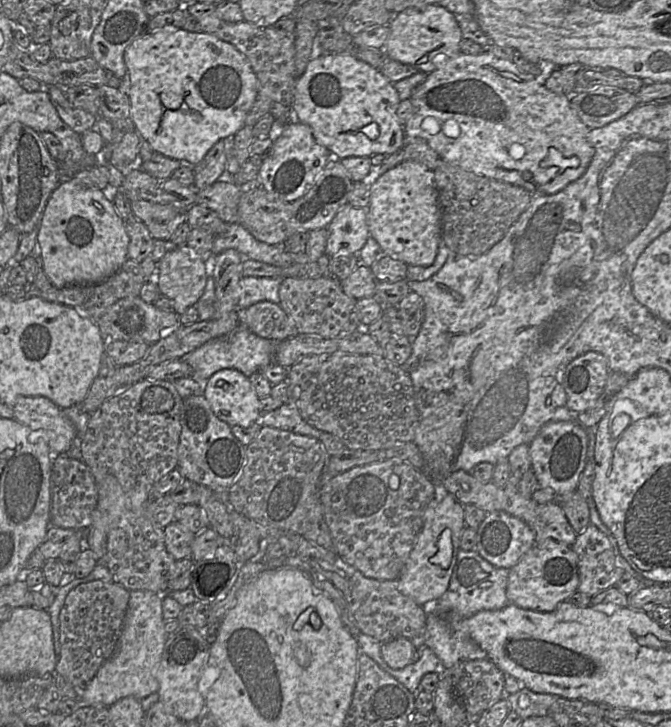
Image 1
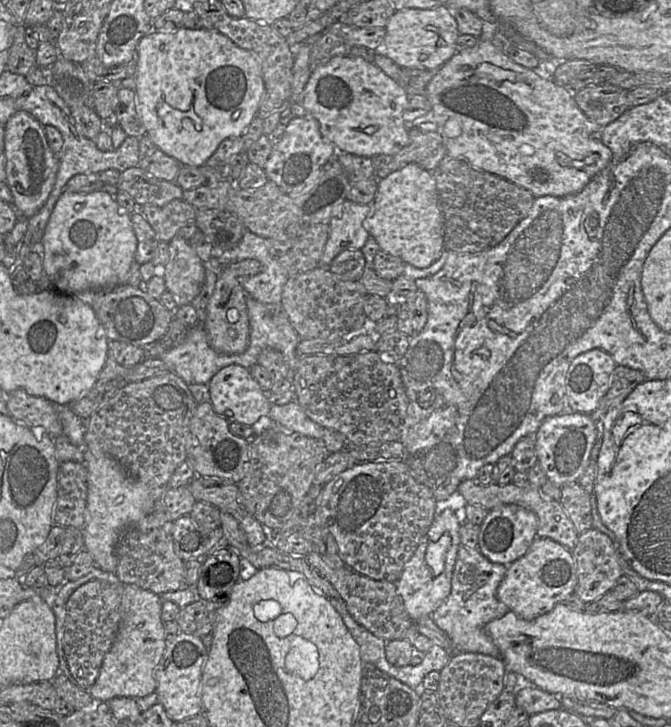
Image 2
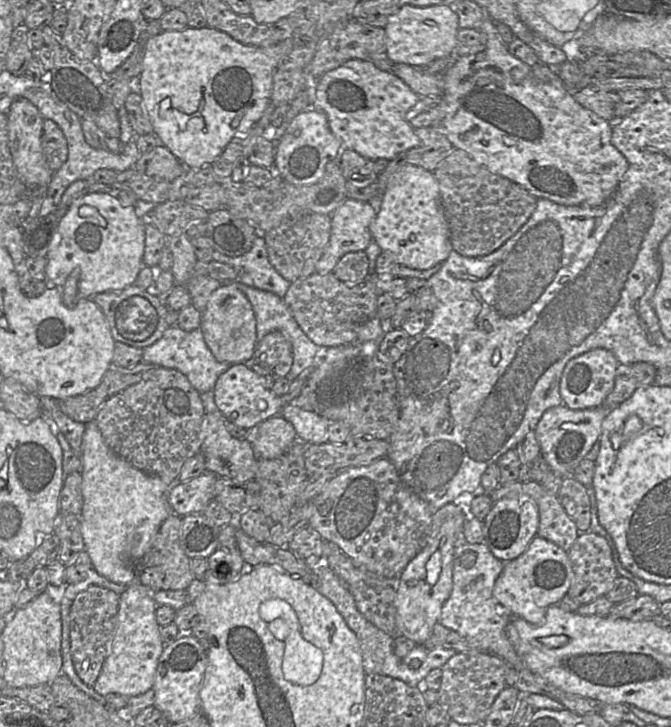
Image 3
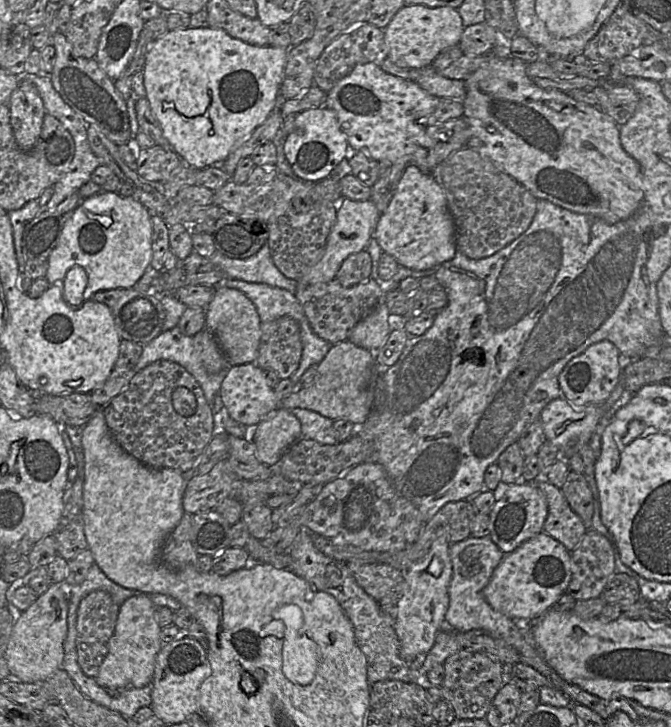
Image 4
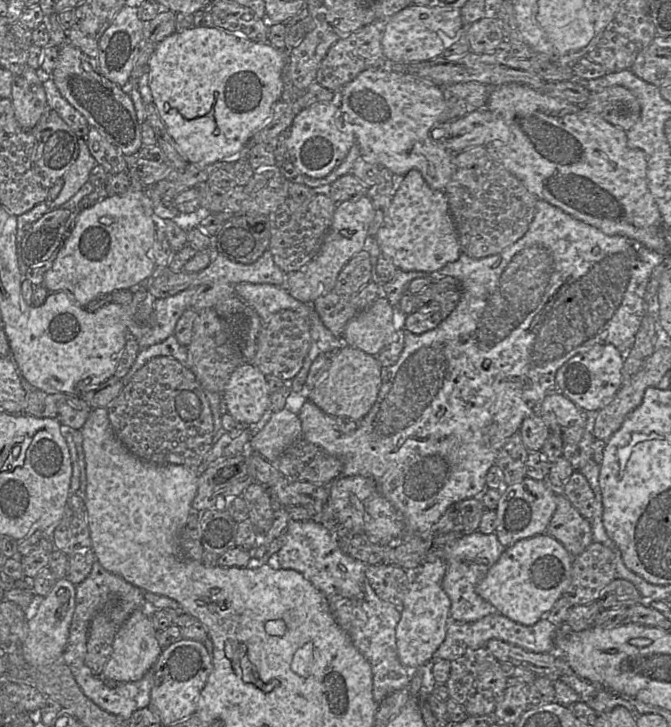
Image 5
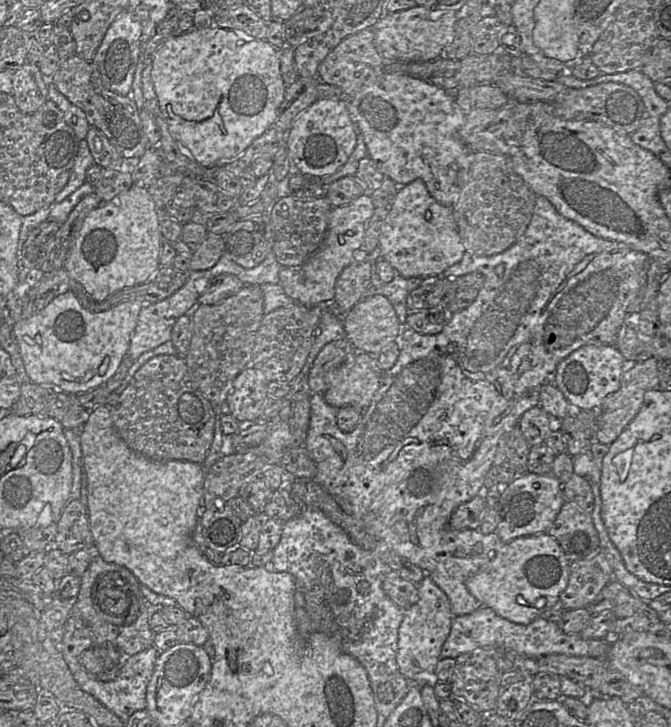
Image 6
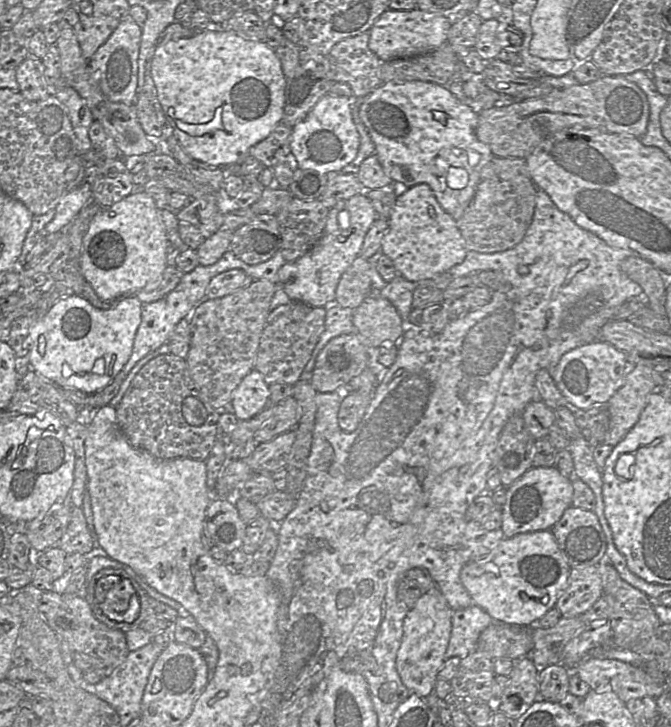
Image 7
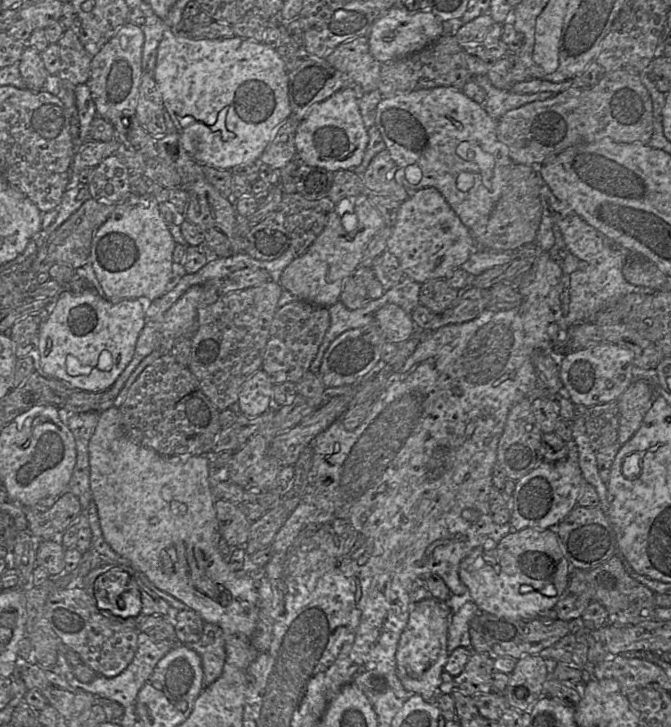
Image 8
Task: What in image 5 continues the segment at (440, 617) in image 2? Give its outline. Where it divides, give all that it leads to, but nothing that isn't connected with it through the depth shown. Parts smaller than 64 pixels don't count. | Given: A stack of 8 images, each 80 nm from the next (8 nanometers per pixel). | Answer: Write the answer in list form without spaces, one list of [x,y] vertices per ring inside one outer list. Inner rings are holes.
[[[477,530],[449,542],[433,552],[431,556],[442,558],[447,565],[442,588],[450,599],[451,622],[470,623],[489,614],[498,613],[490,603],[476,593],[475,588],[498,561],[504,550],[505,547],[501,545],[495,533],[482,534]]]

